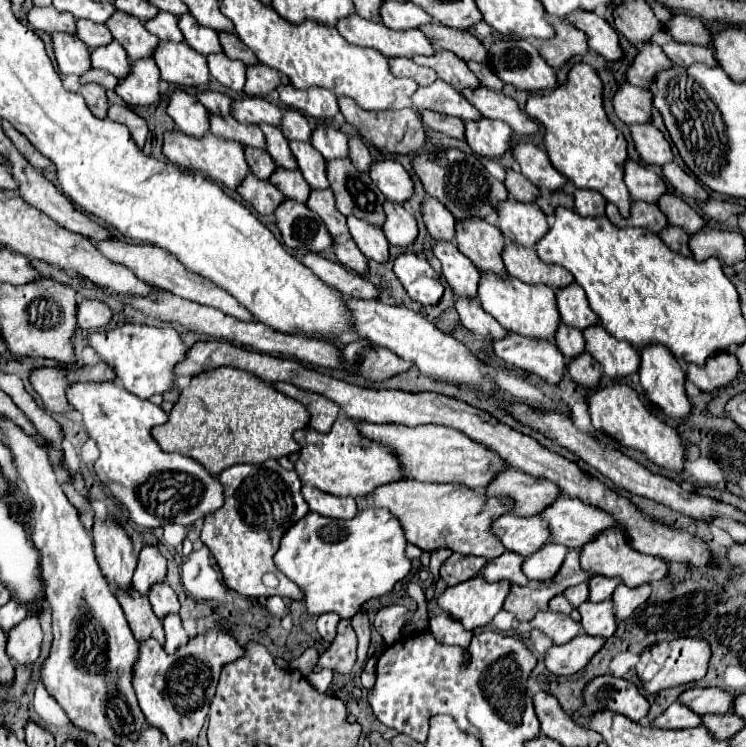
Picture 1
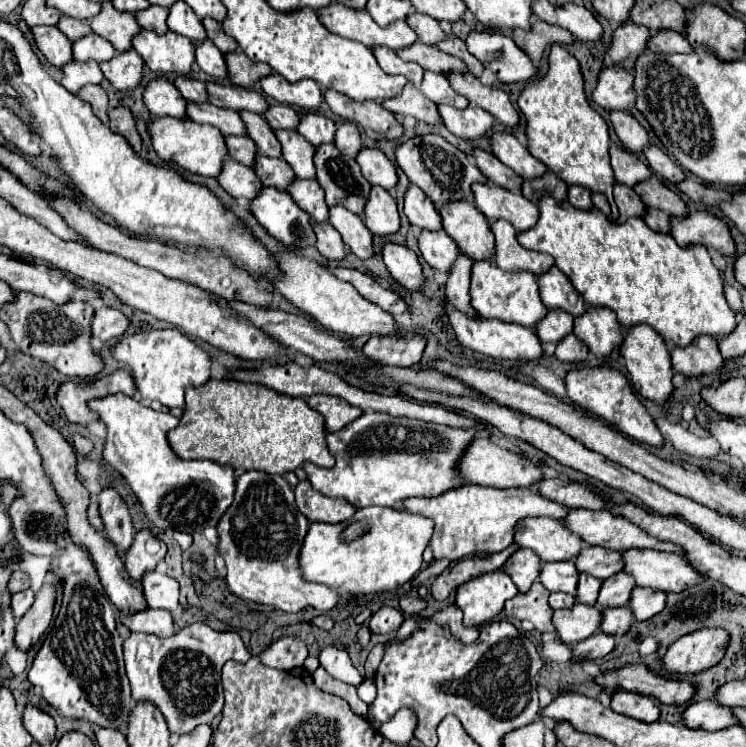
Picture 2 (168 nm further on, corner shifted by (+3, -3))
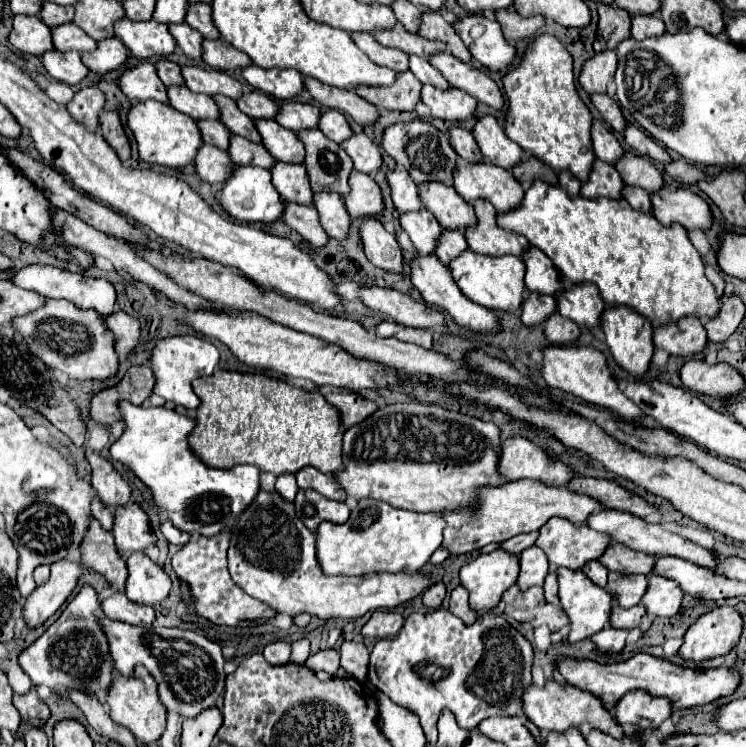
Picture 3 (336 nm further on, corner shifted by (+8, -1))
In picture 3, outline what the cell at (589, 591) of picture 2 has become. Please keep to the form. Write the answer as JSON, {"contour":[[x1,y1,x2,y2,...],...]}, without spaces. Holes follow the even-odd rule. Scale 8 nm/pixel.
{"contour":[[590,560,588,564,584,564,584,568,582,568,582,572,592,580,592,582,596,582,598,586,606,586,606,576,608,576,608,570,598,562,598,560]]}

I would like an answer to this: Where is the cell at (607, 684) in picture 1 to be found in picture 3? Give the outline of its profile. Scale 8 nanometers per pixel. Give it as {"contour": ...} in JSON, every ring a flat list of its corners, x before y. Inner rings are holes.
{"contour":[[632,690,616,704,616,722,620,726,634,726,636,730,656,730,672,714,672,702,664,696,652,696,646,690]]}

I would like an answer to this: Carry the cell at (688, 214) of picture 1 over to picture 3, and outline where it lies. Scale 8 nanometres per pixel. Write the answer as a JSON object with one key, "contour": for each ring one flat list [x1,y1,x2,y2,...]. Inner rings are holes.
{"contour":[[624,152,620,156,620,160,616,160,616,170,622,176,624,184,630,186,640,186,644,188,648,194,654,194,656,190,662,188,664,178,660,174,660,170,652,164,650,158,644,158,640,154,634,152]]}

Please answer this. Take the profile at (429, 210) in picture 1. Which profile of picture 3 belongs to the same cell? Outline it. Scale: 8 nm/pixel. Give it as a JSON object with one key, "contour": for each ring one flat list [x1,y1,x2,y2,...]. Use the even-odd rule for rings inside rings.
{"contour":[[396,166,394,170,390,170,386,174,386,180,388,180,392,200,394,200,394,206,398,208,398,212,416,212,422,208,420,196,418,196,418,186,412,182,408,172,404,172,404,168]]}

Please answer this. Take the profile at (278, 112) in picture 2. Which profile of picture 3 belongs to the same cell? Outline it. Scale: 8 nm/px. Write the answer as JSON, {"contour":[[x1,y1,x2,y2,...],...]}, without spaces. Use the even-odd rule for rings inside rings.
{"contour":[[252,90,252,92,242,94,236,100,236,104,250,118,274,118,276,112,278,112,278,104,270,96,262,94,258,90]]}

